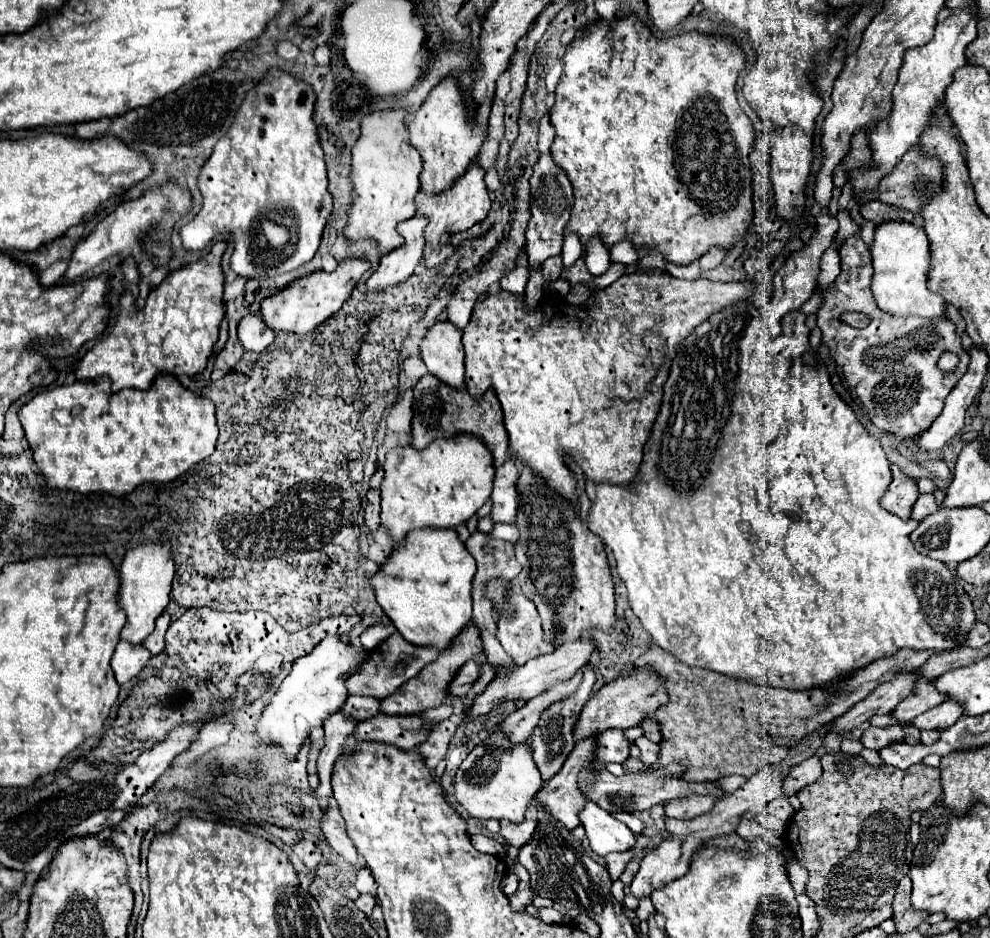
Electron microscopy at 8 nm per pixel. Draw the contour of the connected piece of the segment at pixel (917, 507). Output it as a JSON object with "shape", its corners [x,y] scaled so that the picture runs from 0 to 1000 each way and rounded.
{"shape":[[[935,526],[935,528],[929,528],[929,530],[925,532],[925,536],[923,536],[923,541],[921,541],[919,553],[931,555],[931,553],[935,553],[937,549],[941,549],[941,547],[945,547],[945,545],[947,545],[947,538],[945,538],[943,528],[941,528],[941,526]]]}

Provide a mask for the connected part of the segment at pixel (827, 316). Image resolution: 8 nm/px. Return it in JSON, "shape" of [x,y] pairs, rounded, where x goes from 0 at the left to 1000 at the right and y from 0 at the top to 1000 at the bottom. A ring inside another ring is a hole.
{"shape":[[[859,253],[848,268],[851,289],[834,308],[832,325],[824,334],[830,366],[836,370],[846,398],[853,400],[855,413],[867,423],[879,449],[889,459],[903,462],[909,468],[923,468],[949,442],[954,425],[976,398],[980,381],[974,376],[960,340],[901,338],[887,329],[879,308],[879,295],[883,291],[879,283],[879,263],[869,253]],[[861,332],[873,334],[879,344],[873,351],[855,346],[851,336]],[[956,374],[966,376],[970,383],[964,396],[949,396],[945,391],[945,385]]]}

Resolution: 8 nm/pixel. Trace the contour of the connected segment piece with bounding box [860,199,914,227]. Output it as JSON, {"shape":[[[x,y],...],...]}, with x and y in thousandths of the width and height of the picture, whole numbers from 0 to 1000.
{"shape":[[[887,212],[871,219],[871,221],[869,221],[869,229],[871,229],[875,236],[883,238],[885,242],[891,240],[891,238],[895,238],[895,236],[915,236],[915,238],[921,238],[921,236],[923,236],[923,227],[917,227],[917,225],[913,225],[913,223],[899,221],[899,219],[895,219],[895,216],[887,214]]]}

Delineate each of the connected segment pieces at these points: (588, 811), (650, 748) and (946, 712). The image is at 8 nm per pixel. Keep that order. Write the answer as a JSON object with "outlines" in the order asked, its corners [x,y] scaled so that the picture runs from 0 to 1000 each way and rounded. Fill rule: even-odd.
{"outlines":[[[[592,854],[584,871],[592,884],[596,905],[602,912],[612,914],[616,907],[632,907],[640,901],[640,888],[598,854]]],[[[646,786],[646,788],[642,788],[640,792],[642,792],[642,794],[644,794],[644,799],[646,799],[646,811],[648,811],[648,813],[653,813],[653,816],[663,813],[665,799],[667,799],[663,792],[655,790],[653,786]]],[[[954,747],[947,754],[927,762],[921,769],[921,775],[925,777],[956,777],[968,769],[972,762],[972,754],[966,747]]]]}

